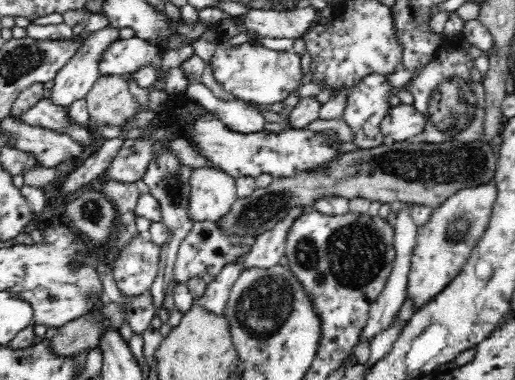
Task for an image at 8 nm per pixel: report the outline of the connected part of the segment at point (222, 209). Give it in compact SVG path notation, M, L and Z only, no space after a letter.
M195 168L187 176L185 216L190 222L222 219L238 200L236 180L207 168Z

